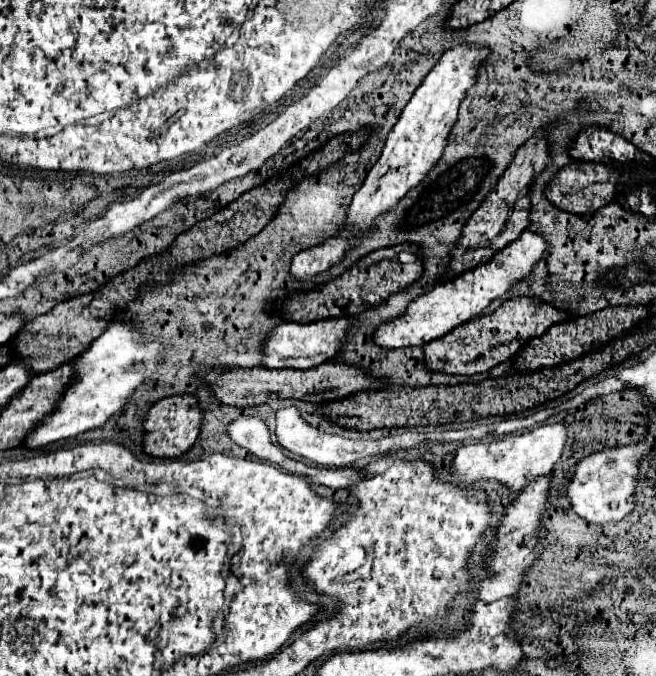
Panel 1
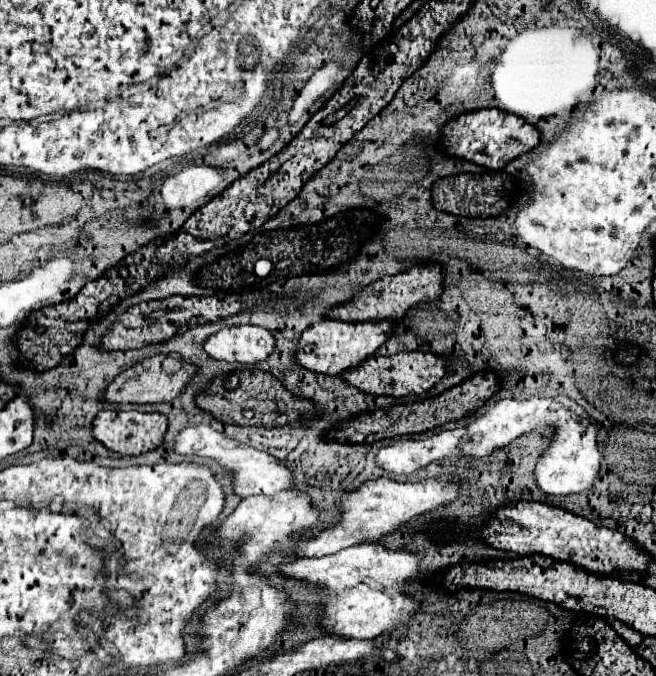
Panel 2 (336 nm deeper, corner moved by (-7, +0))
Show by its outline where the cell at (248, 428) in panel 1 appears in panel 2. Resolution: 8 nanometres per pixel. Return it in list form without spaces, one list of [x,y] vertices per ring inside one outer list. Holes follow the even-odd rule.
[[[189,425],[185,427],[175,441],[175,451],[181,455],[203,455],[203,457],[211,457],[217,459],[219,463],[223,463],[229,471],[233,471],[235,475],[235,493],[239,497],[251,497],[251,495],[275,495],[279,491],[287,491],[293,487],[293,471],[281,463],[277,457],[263,453],[255,447],[237,443],[235,439],[229,439],[227,435],[223,435],[221,431],[215,431],[209,425]]]

